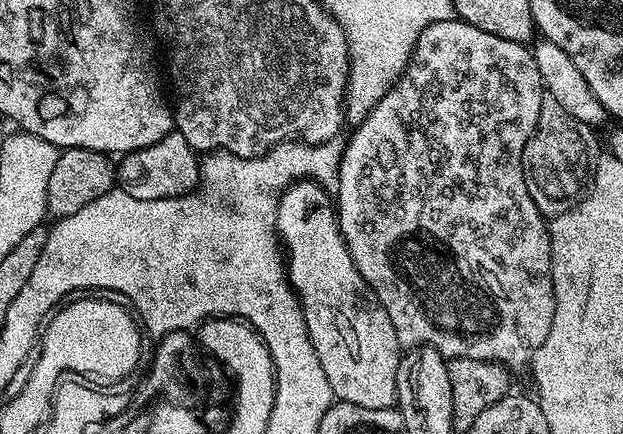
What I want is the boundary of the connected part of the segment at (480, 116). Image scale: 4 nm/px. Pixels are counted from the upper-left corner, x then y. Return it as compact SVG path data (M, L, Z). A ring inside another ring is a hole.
M454 16L423 28L419 40L413 45L405 71L365 119L356 123L354 130L357 131L350 136L349 143L344 143L335 187L337 223L341 226L341 234L345 237L355 268L359 268L365 283L373 289L373 295L387 316L391 316L395 336L402 348L434 346L446 360L470 358L498 362L500 366L516 372L520 366L528 367L532 363L539 344L547 340L547 332L551 332L551 320L555 316L549 227L545 215L535 208L531 192L527 192L521 163L523 148L537 127L542 97L539 68L535 68L533 52L528 45L491 36L491 32L483 32L483 28L475 28Z

